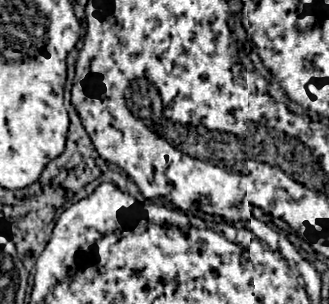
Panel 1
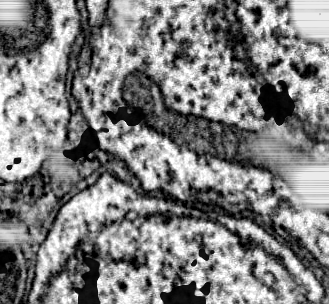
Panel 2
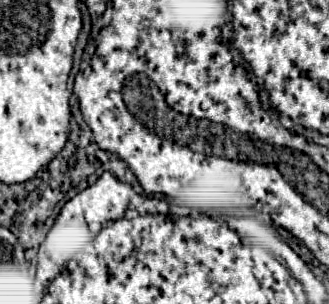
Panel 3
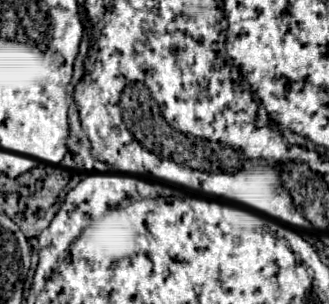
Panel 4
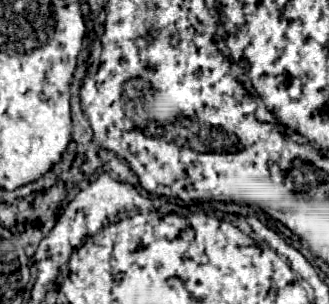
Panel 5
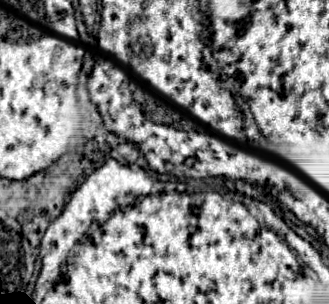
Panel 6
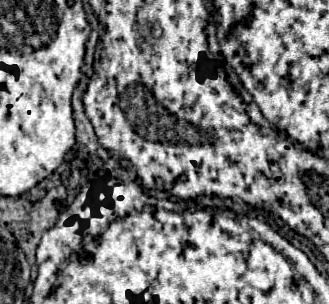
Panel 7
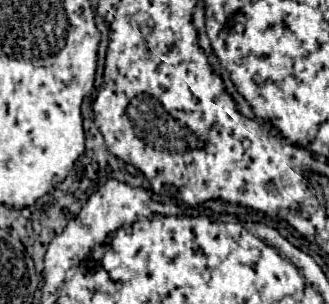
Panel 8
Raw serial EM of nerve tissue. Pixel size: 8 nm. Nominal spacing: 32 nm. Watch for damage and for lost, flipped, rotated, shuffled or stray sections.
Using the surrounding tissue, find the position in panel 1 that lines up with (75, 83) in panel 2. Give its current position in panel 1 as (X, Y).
(75, 92)

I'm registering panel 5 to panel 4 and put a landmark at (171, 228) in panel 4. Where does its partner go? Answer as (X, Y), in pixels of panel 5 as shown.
(168, 243)

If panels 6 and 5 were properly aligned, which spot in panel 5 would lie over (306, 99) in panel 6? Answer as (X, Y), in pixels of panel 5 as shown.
(313, 86)

